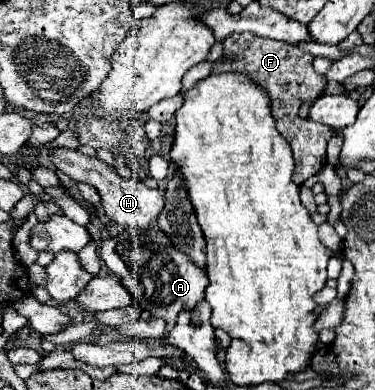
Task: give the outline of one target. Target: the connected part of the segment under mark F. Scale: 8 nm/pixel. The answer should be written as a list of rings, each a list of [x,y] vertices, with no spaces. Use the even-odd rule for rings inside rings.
[[[232,33],[224,39],[224,55],[232,57],[226,63],[220,63],[214,67],[212,73],[224,73],[224,71],[246,71],[256,83],[260,83],[272,97],[272,115],[276,119],[276,127],[280,135],[290,143],[292,155],[296,161],[294,181],[302,185],[308,177],[316,175],[326,165],[326,145],[332,137],[332,129],[306,121],[300,117],[300,107],[304,101],[316,101],[324,89],[326,89],[326,77],[316,73],[312,67],[314,55],[298,49],[296,45],[254,37],[252,33]]]

